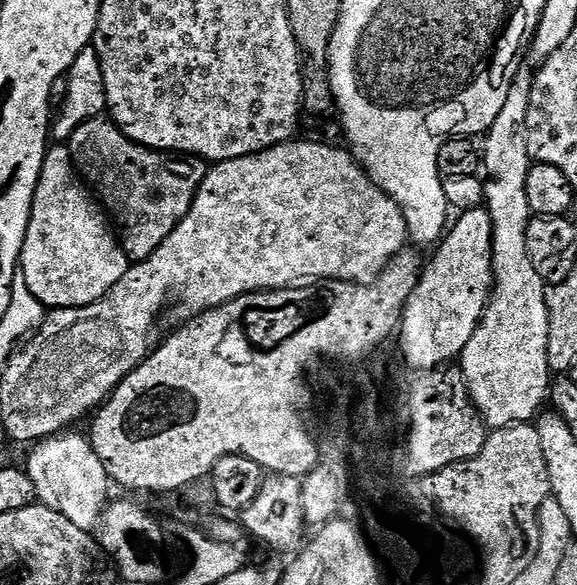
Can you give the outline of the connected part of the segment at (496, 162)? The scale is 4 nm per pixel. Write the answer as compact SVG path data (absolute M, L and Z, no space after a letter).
M524 65L517 70L516 79L510 89L510 97L506 97L506 105L502 105L502 113L498 113L497 120L494 121L494 125L490 130L486 132L486 138L482 143L484 153L483 170L486 172L486 175L488 171L488 177L486 176L486 182L484 183L484 197L486 200L486 210L492 218L492 278L494 282L492 285L492 298L488 300L488 308L484 310L484 316L480 318L480 324L474 329L474 337L470 337L470 341L466 341L466 349L458 356L458 366L464 375L473 405L479 409L485 424L492 429L512 427L516 423L527 423L535 420L538 412L541 410L539 407L543 403L546 403L550 395L550 372L548 369L548 296L546 294L546 284L542 281L542 277L538 277L538 269L534 269L534 261L530 261L530 253L528 252L528 220L533 218L533 213L526 201L526 177L528 176L528 168L530 166L528 146L526 145L526 137L528 136L526 117L528 116L528 106L530 105L533 78L533 68L530 69L527 65Z

